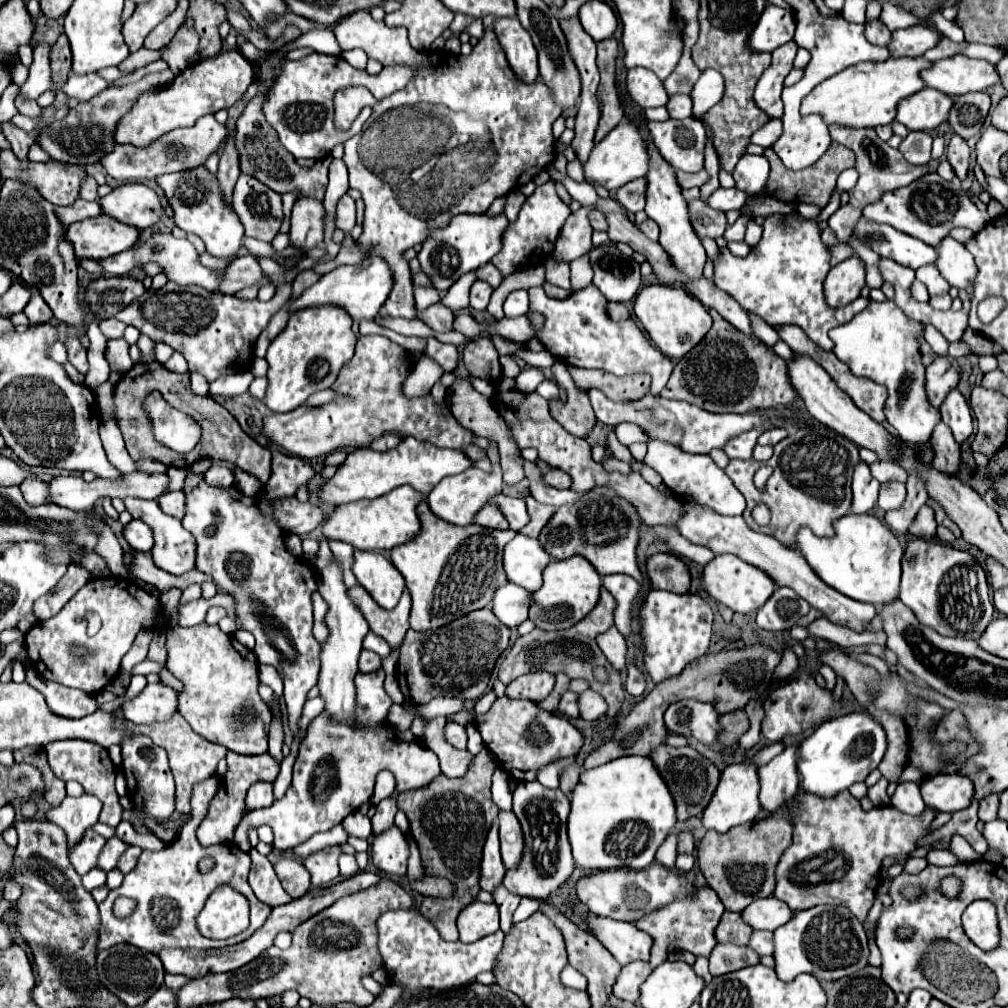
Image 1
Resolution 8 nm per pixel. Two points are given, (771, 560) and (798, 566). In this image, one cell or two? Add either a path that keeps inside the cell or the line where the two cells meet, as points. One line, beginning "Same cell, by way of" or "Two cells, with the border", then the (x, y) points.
Same cell, by way of (784, 562)

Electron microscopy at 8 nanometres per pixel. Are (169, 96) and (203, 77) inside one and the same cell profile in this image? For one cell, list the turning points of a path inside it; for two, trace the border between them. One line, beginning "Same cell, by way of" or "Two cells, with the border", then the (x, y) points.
Same cell, by way of (186, 89)

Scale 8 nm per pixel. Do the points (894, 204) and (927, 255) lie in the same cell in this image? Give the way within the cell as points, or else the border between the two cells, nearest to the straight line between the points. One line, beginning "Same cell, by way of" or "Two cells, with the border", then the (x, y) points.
Two cells, with the border (862, 214), (870, 220), (890, 225), (915, 239), (923, 241), (927, 245), (936, 247)

